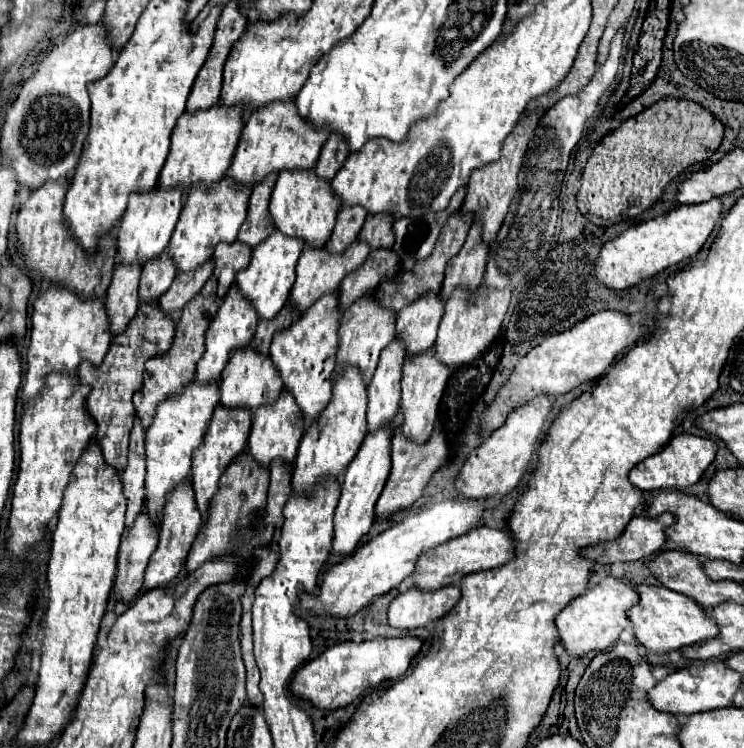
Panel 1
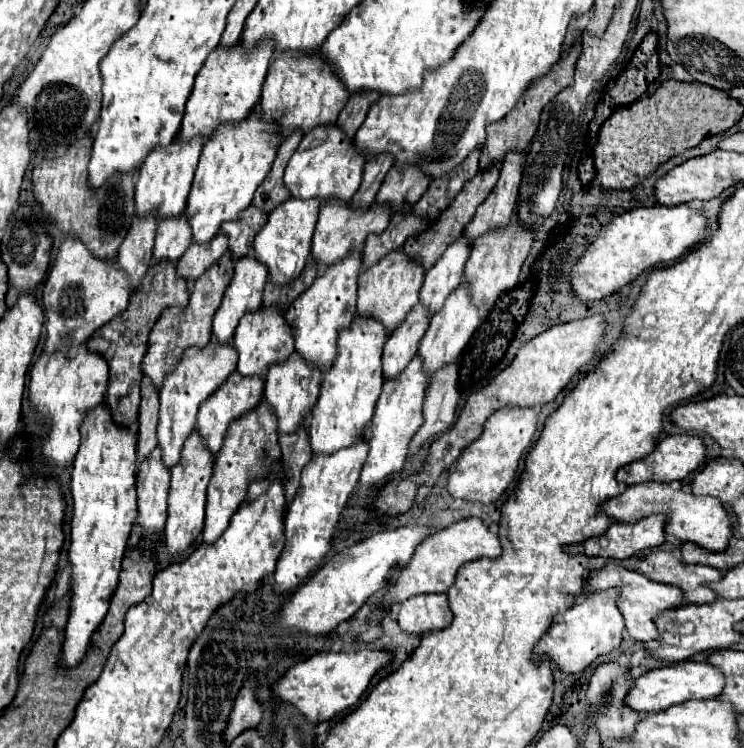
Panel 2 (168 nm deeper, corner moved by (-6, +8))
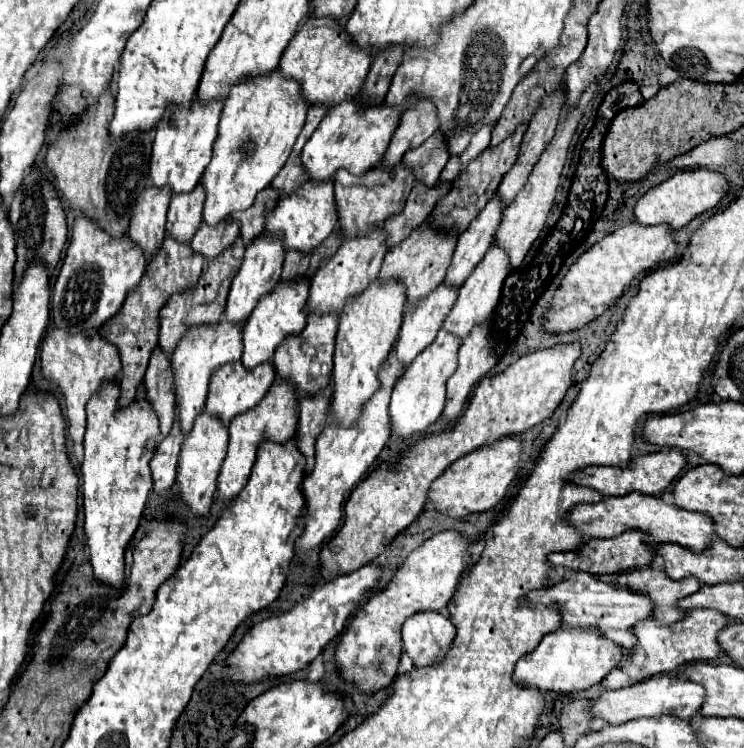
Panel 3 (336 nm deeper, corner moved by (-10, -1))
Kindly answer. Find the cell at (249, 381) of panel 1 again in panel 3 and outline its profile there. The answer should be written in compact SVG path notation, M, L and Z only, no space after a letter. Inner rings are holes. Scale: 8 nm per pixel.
M308 279L298 283L284 283L276 285L270 295L260 299L260 303L254 307L252 315L248 317L248 323L244 325L244 355L242 365L246 369L254 369L262 363L268 363L276 351L278 345L282 345L288 337L300 335L306 327L306 315L302 313L308 297Z

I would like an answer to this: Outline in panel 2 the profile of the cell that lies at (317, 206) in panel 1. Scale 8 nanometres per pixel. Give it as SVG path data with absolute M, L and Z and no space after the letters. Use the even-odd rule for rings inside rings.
M328 124L328 126L316 126L316 130L304 134L298 150L292 154L284 182L290 188L290 194L294 198L322 198L328 200L332 196L340 200L350 200L354 192L360 186L362 180L362 170L364 170L364 154L356 150L354 140L348 138L338 124Z

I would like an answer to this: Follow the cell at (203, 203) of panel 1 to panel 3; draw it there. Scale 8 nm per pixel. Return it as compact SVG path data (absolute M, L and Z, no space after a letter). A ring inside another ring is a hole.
M278 69L264 79L248 79L232 87L220 115L212 161L200 181L206 191L206 225L218 225L230 213L252 207L256 195L266 189L284 167L304 127L306 111L308 103L300 97L300 89L294 81L286 81Z

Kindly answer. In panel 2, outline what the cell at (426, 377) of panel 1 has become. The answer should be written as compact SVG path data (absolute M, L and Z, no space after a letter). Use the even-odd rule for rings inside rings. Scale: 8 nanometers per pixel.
M462 282L444 302L444 306L432 314L430 320L430 328L426 332L426 336L420 340L420 356L424 360L424 370L426 374L434 374L438 368L442 368L444 364L452 364L458 360L462 348L468 344L470 336L474 334L474 330L480 326L480 312L478 308L472 304L470 298L470 288L466 282Z

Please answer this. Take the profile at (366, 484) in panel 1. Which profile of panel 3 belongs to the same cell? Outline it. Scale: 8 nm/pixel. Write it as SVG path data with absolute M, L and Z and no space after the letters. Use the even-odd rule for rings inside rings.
M444 329L438 331L438 337L432 345L428 345L402 373L396 381L392 399L390 399L390 431L394 437L420 437L426 433L430 425L442 415L444 401L446 401L446 379L456 369L456 355L458 355L460 341L454 335L448 335Z

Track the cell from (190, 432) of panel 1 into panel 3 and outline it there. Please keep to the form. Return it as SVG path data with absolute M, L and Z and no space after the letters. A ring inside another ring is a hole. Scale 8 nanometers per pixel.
M220 321L216 325L204 325L204 327L192 327L182 341L176 347L176 353L172 355L172 375L174 375L174 395L176 395L176 407L178 407L178 421L184 435L192 431L194 419L202 413L208 385L216 369L220 369L226 363L240 361L242 355L242 327L232 325L226 321Z

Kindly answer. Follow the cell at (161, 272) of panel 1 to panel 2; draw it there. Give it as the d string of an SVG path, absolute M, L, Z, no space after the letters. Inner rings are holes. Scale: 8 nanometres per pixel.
M178 214L176 218L162 218L156 230L154 244L154 260L180 260L184 250L192 242L192 228L188 224L186 214Z

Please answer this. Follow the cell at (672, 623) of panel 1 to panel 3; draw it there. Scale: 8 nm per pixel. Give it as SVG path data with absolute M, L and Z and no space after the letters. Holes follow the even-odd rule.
M576 571L562 583L556 583L548 589L530 591L526 599L534 603L558 603L562 613L562 623L570 627L596 627L604 637L616 641L624 649L632 649L636 645L636 635L632 635L632 627L640 619L648 619L654 613L654 601L638 591L618 587L614 583L604 583L596 575Z

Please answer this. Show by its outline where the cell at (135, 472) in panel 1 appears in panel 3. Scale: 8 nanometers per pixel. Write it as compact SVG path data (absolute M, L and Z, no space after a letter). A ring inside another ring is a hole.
M156 347L150 357L150 365L144 377L146 399L152 405L160 421L160 435L166 437L174 423L174 389L172 389L172 371L170 359Z

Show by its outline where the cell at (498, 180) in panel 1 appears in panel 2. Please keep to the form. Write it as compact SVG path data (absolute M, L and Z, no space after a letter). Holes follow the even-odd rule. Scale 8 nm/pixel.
M580 36L576 38L572 50L568 54L564 54L552 68L548 74L544 74L542 78L536 78L526 90L524 94L520 96L520 100L516 102L516 106L512 108L512 114L504 116L502 120L498 122L492 122L486 126L486 142L484 142L484 148L482 148L482 154L480 154L480 168L488 168L492 166L494 162L498 162L500 158L504 158L508 154L508 150L516 150L516 152L522 152L532 136L536 134L538 130L538 122L540 122L540 114L542 114L542 108L560 92L564 90L566 86L572 84L572 78L574 78L574 66L576 66L576 60L580 56L580 50L582 50L582 42L580 42Z

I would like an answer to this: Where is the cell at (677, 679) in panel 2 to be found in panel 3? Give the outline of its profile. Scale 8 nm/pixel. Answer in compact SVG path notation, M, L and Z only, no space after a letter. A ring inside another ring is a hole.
M658 675L650 677L646 681L634 683L630 687L622 687L616 691L604 691L590 707L592 717L602 717L612 725L626 723L630 719L640 719L640 717L660 717L660 715L678 715L682 719L692 719L702 703L706 699L704 685L692 683L688 679L676 677L676 675Z

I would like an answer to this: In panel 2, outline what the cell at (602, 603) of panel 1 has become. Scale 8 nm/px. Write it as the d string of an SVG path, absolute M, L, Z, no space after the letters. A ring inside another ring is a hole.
M606 590L580 600L580 604L570 606L564 614L558 614L540 642L534 646L538 656L546 656L566 674L578 674L588 668L598 656L616 650L622 642L624 618L616 610L616 590Z

